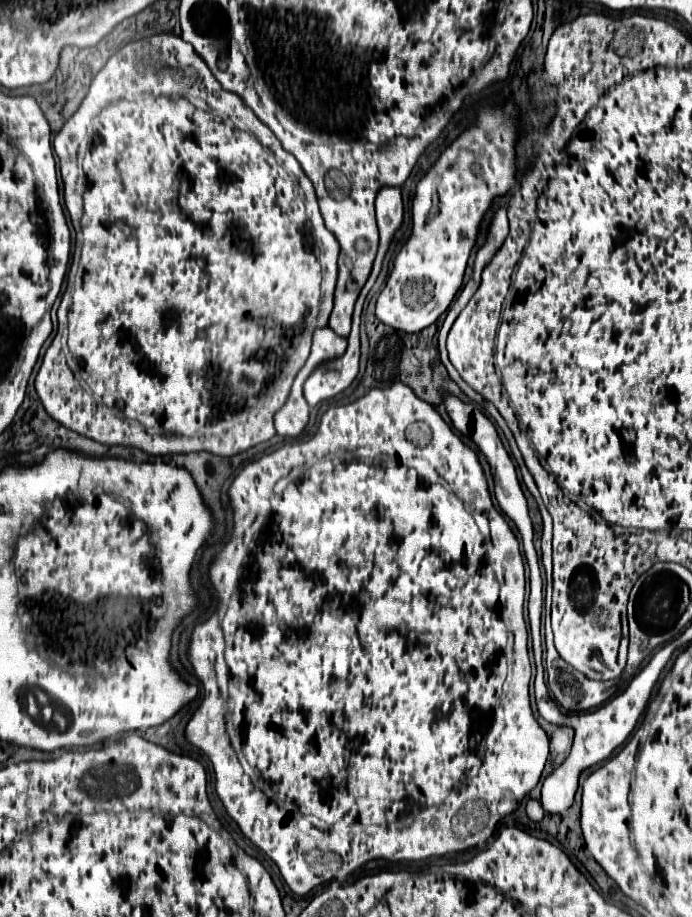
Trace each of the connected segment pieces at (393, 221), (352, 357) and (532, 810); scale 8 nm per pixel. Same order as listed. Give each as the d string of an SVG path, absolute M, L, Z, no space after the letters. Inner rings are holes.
M383 188L377 194L375 210L377 210L377 226L381 234L381 244L379 244L375 264L373 264L373 274L379 274L381 262L391 246L391 240L403 224L403 200L401 200L399 188Z
M359 298L355 314L353 314L353 330L349 334L349 346L347 352L333 360L333 366L325 364L321 368L317 368L311 378L307 378L303 392L305 398L309 402L309 406L315 406L323 400L329 400L339 392L343 392L353 382L353 378L359 372L359 316L361 316L361 304L363 300Z
M529 800L529 802L527 802L527 816L529 816L533 822L539 822L539 820L545 816L545 810L543 810L543 806L539 804L539 800Z

